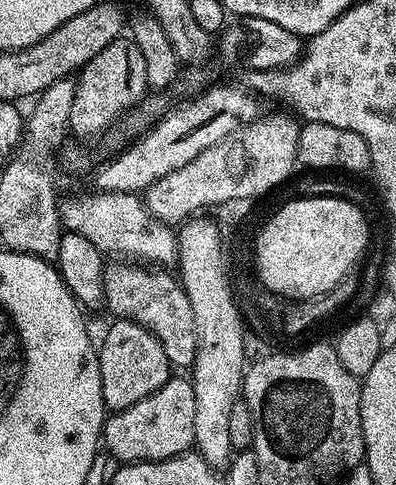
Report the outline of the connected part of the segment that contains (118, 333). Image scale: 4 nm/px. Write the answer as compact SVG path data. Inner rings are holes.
M118 318L106 332L102 344L97 349L100 362L100 380L104 390L104 402L107 409L121 410L140 402L140 398L148 398L172 375L172 365L165 353L162 342L141 324L133 320Z

